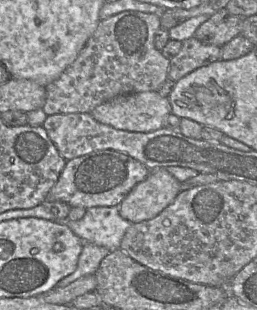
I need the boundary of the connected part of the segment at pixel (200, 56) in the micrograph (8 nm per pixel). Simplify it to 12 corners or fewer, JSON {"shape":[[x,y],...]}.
{"shape":[[196,37],[182,41],[170,59],[168,78],[176,82],[221,59],[221,48]]}

